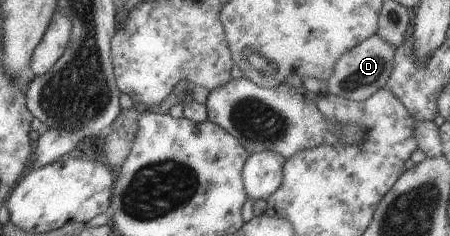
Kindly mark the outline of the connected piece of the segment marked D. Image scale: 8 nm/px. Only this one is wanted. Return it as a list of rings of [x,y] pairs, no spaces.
[[[376,33],[363,40],[336,61],[331,77],[325,80],[328,94],[349,101],[362,102],[369,99],[369,96],[385,87],[394,68],[394,50],[390,43],[385,42]]]

